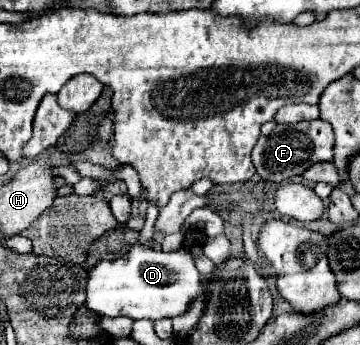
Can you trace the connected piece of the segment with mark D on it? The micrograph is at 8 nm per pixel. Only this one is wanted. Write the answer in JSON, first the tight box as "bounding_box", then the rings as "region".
{"bounding_box":[86,206,200,320],"region":[[[150,206],[146,224],[140,230],[138,242],[118,260],[108,262],[100,260],[96,266],[88,268],[88,280],[86,280],[86,308],[94,314],[102,316],[128,316],[132,320],[162,320],[162,318],[174,318],[190,306],[190,300],[194,300],[200,294],[200,280],[198,270],[192,262],[192,256],[186,250],[178,252],[156,252],[148,244],[152,238],[152,224],[158,218],[158,208]]]}

